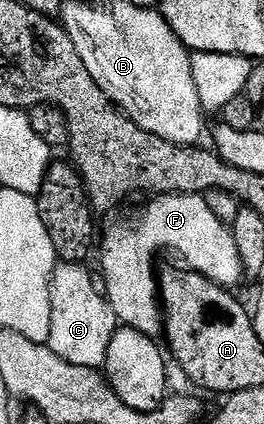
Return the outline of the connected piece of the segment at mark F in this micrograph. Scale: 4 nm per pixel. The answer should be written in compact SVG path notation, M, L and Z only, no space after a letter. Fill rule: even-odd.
M160 194L152 197L151 202L139 214L139 219L132 224L131 230L111 230L103 238L103 278L101 274L101 286L105 291L107 302L113 308L113 312L118 316L120 323L123 326L133 328L137 332L141 332L147 338L158 339L163 334L163 312L161 309L161 299L159 296L159 280L157 277L157 269L155 270L155 257L158 256L162 250L172 250L175 254L180 254L183 257L182 265L186 269L195 271L196 274L204 274L209 280L213 280L218 286L225 286L228 288L235 288L239 281L244 281L245 275L243 273L243 265L241 264L241 256L237 252L237 244L233 240L230 229L224 225L217 216L213 216L212 209L206 204L203 196L198 194Z

